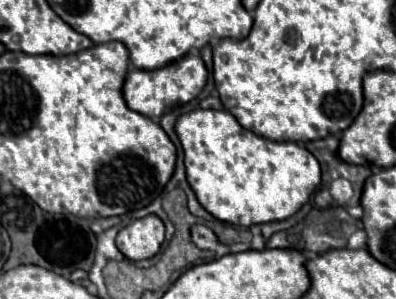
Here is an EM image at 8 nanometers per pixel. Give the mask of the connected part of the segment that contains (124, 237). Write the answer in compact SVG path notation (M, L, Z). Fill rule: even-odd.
M146 215L118 231L116 247L130 261L154 257L164 243L164 223L156 215Z

